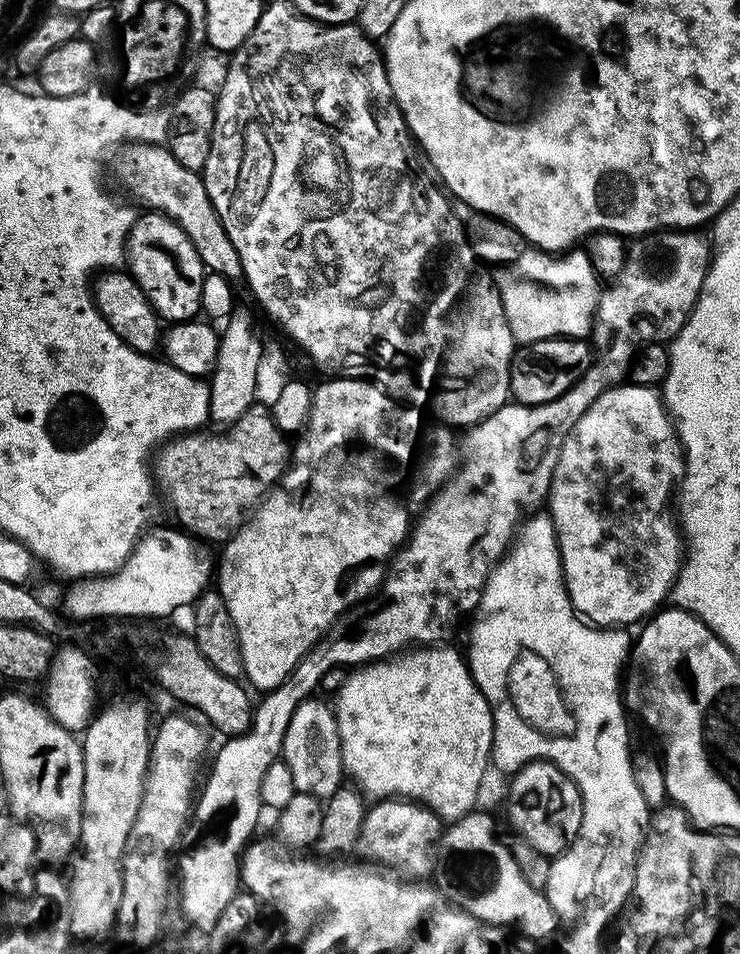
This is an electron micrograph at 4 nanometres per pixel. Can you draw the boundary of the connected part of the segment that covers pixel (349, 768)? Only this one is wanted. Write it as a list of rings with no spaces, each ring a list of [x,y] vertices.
[[[416,646],[411,650],[405,650],[399,654],[393,654],[385,659],[377,660],[374,664],[365,664],[357,667],[356,672],[345,679],[339,692],[335,693],[334,711],[337,720],[337,728],[340,731],[341,762],[344,771],[350,777],[351,783],[359,788],[361,793],[368,798],[407,798],[415,800],[434,809],[440,815],[441,821],[455,822],[467,816],[477,807],[476,795],[480,792],[480,784],[476,780],[468,780],[476,771],[489,770],[492,750],[492,710],[482,690],[475,684],[472,672],[468,669],[467,659],[460,656],[448,646]]]

